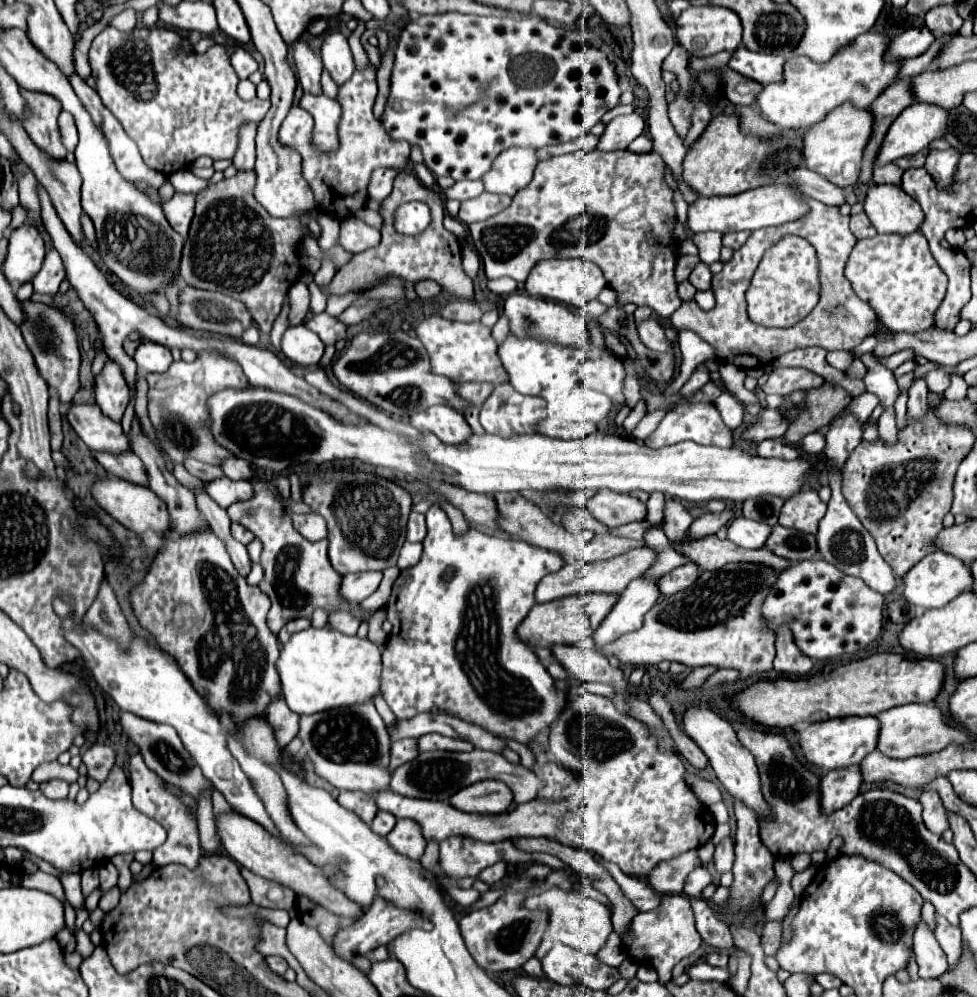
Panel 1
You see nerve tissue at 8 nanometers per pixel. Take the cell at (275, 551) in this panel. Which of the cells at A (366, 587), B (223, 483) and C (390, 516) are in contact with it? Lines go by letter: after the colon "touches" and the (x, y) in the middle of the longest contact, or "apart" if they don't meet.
A: touches (337, 589)
B: touches (243, 500)
C: touches (329, 561)

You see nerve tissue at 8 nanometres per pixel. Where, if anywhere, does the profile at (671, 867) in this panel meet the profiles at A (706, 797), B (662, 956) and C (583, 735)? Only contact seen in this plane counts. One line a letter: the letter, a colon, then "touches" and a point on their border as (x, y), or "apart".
A: apart
B: touches (673, 894)
C: touches (669, 858)

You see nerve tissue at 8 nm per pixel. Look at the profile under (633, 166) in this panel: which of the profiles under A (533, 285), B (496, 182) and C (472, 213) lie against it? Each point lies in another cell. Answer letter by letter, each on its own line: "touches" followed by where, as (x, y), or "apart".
A: touches (571, 258)
B: touches (528, 182)
C: touches (493, 215)

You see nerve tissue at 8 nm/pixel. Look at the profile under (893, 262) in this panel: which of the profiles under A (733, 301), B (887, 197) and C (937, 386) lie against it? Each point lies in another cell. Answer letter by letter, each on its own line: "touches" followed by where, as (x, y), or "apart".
A: touches (851, 285)
B: touches (897, 235)
C: apart

